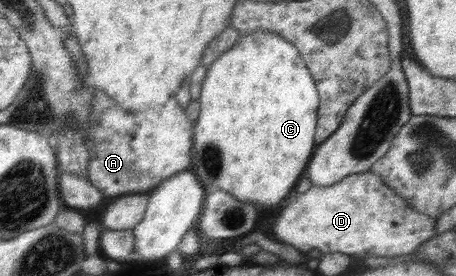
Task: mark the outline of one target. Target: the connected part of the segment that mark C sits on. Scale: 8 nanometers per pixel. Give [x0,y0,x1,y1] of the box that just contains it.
[191,30,320,209]

